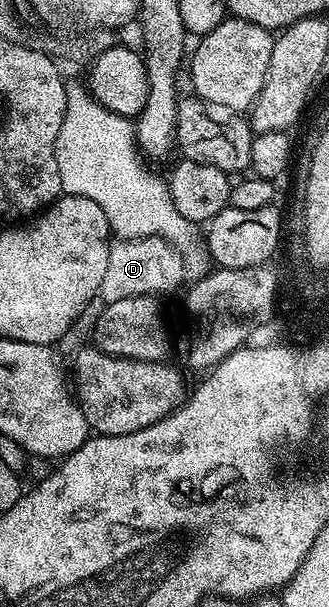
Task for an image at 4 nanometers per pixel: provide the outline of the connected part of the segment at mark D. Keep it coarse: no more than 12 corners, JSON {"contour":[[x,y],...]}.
{"contour":[[118,239],[98,297],[170,293],[182,257],[164,239]]}

